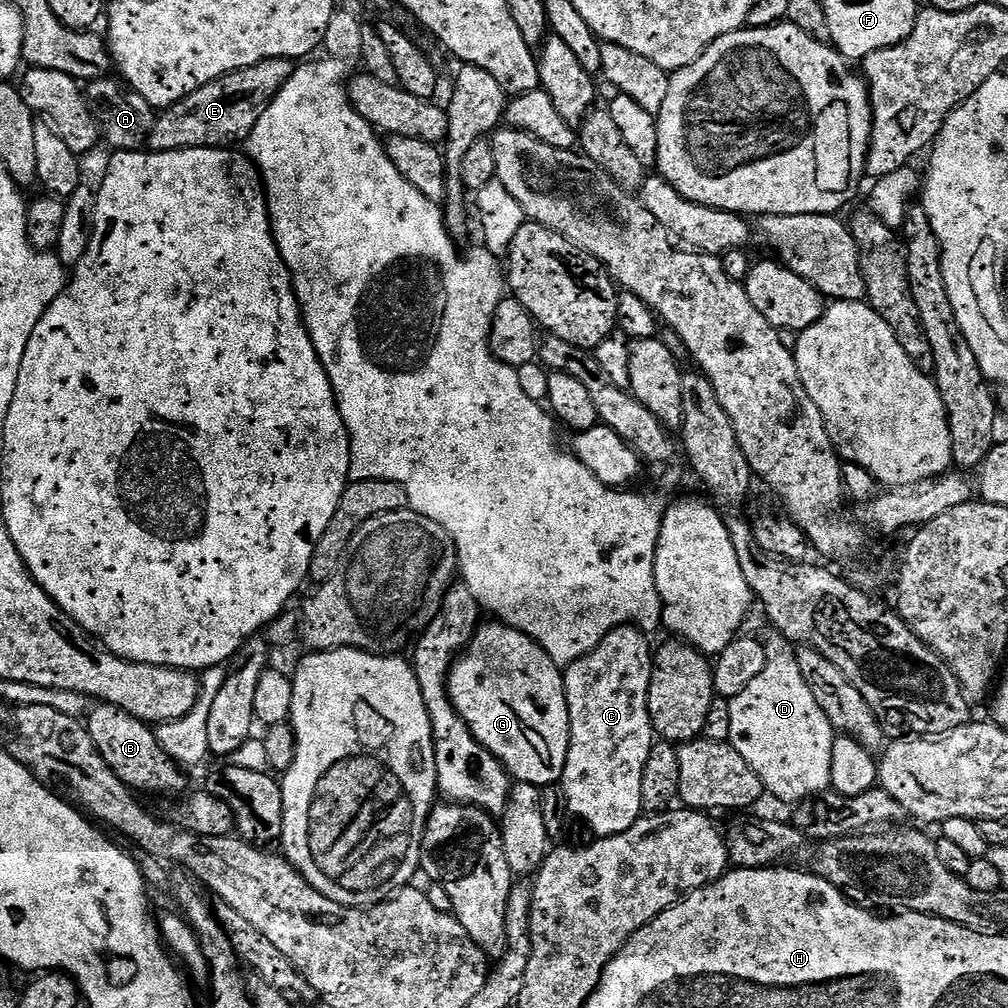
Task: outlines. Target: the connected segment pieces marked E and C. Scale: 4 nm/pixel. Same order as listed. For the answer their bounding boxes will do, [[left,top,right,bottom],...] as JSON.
[[147,58,297,152],[562,626,654,837]]

